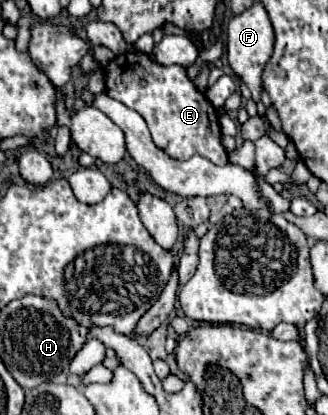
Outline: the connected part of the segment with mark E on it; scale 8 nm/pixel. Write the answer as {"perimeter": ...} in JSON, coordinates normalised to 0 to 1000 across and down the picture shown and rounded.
{"perimeter":[[[396,118],[378,123],[366,133],[354,133],[323,161],[323,229],[378,248],[390,263],[415,267],[421,277],[439,282],[463,340],[482,359],[494,359],[500,369],[512,369],[530,383],[579,383],[585,373],[616,373],[628,383],[640,383],[659,398],[689,398],[695,393],[695,369],[677,349],[677,320],[671,320],[671,301],[665,301],[665,267],[634,248],[634,239],[598,214],[598,205],[585,200],[585,190],[567,176],[567,161],[555,157],[488,157],[463,133]]]}

